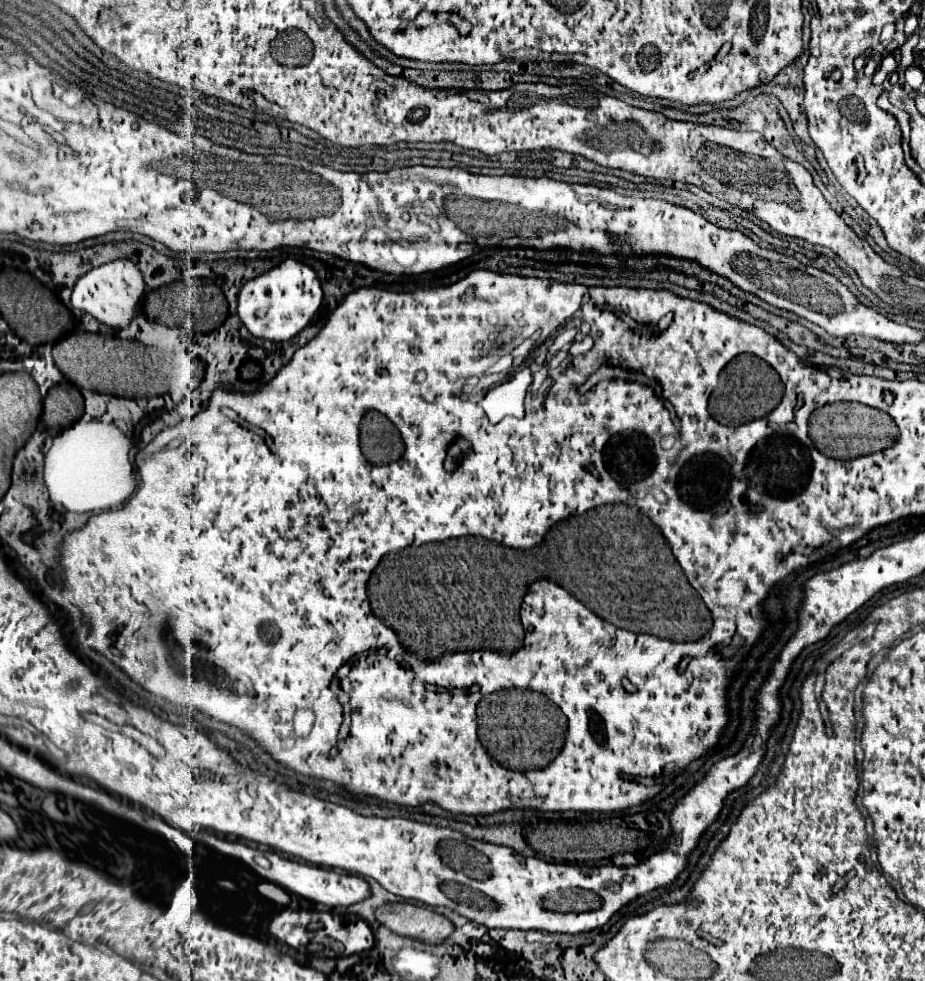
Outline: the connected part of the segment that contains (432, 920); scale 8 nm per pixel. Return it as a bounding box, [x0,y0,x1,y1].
[375,902,453,944]

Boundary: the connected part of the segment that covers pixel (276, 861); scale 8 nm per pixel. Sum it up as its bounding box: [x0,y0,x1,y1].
[267,852,371,908]

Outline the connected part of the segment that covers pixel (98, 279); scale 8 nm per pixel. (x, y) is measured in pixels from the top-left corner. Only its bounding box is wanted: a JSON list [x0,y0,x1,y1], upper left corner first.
[71,260,145,328]

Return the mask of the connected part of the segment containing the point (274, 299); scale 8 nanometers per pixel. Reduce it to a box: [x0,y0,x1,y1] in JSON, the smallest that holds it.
[237,257,323,342]

